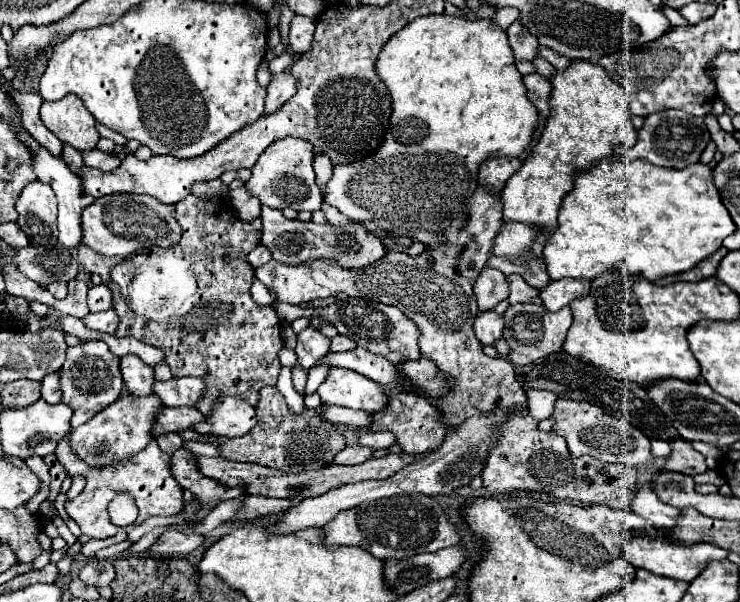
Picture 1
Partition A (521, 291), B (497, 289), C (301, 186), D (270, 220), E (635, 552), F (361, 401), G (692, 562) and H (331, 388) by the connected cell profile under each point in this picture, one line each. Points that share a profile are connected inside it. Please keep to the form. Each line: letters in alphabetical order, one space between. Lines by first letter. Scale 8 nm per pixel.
A
B
C
D
E G
F H

